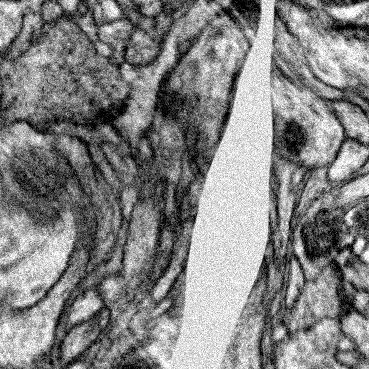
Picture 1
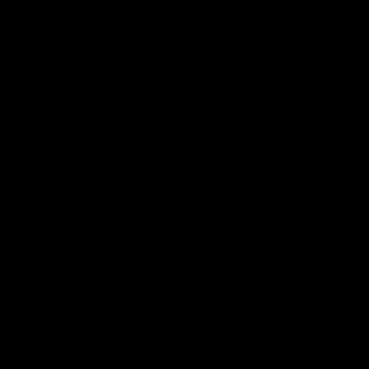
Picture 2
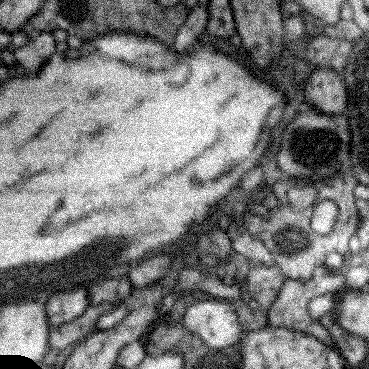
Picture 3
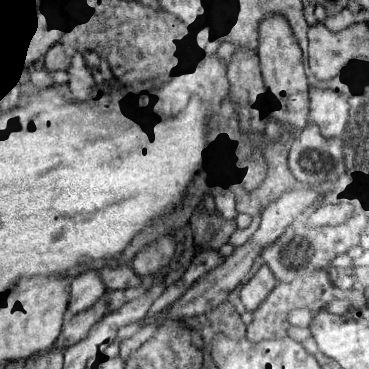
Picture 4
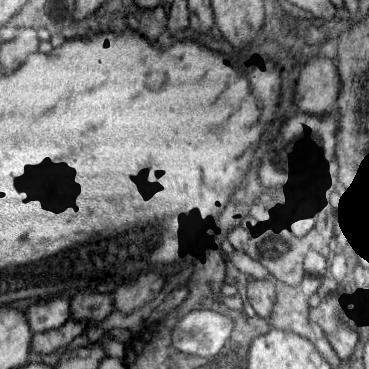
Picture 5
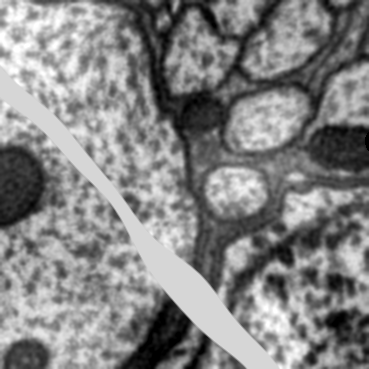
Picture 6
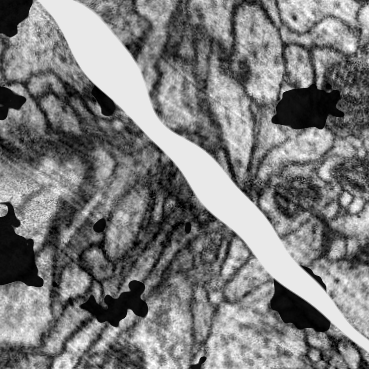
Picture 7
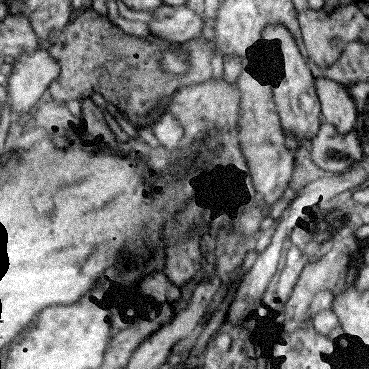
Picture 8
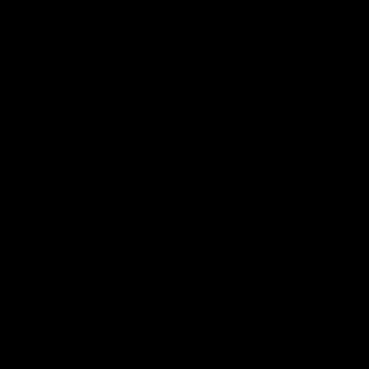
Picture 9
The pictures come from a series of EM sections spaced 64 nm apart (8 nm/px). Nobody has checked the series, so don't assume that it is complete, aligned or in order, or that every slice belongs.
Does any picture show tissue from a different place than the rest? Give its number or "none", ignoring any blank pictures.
6

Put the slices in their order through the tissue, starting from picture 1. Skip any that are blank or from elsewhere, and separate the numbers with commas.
1, 7, 8, 4, 3, 5

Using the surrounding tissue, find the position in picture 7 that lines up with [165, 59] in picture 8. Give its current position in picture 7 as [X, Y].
[146, 2]

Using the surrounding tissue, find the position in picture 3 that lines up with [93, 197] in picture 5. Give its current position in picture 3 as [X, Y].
[102, 196]

